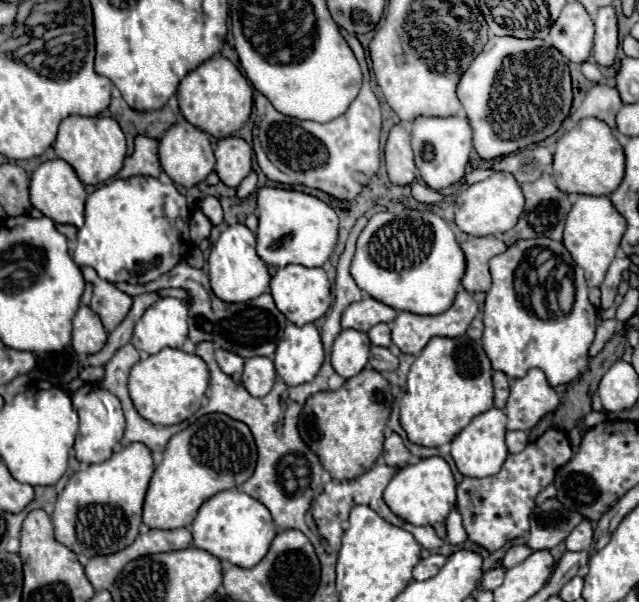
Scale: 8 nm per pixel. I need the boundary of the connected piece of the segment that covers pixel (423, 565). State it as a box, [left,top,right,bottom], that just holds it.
[414,554,446,580]

